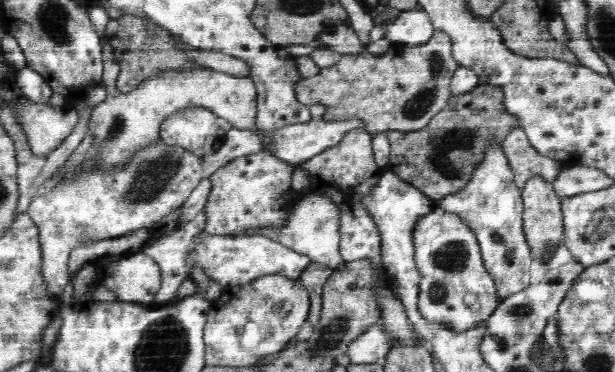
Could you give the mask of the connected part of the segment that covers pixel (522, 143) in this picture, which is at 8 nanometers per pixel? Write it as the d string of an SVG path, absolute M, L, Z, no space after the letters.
M523 127L513 128L501 145L514 172L514 181L521 189L533 174L553 183L563 168L559 161L540 155L531 145Z

